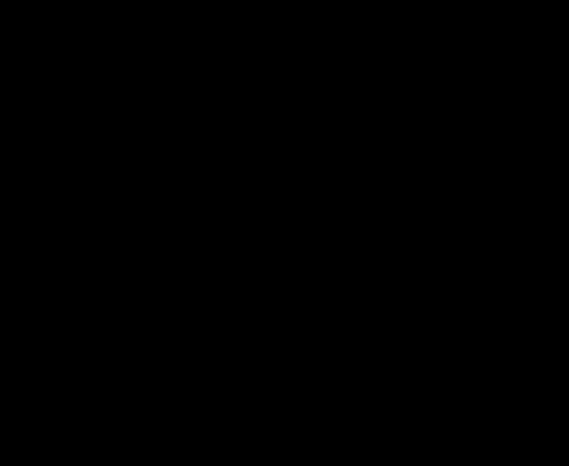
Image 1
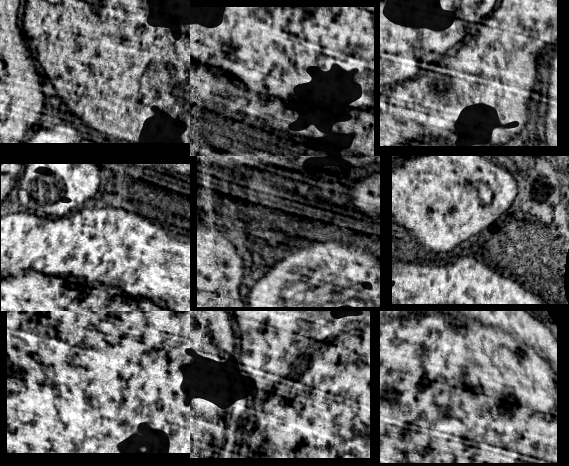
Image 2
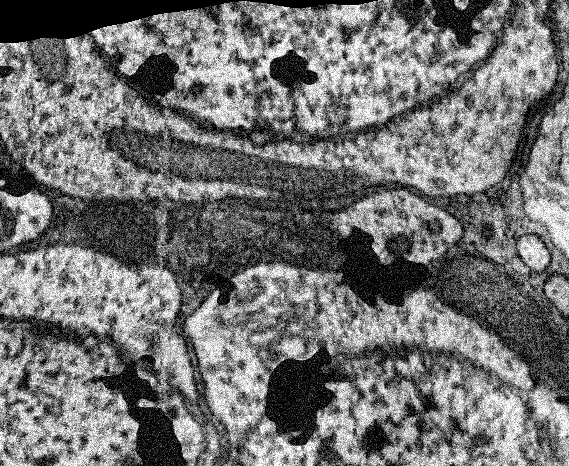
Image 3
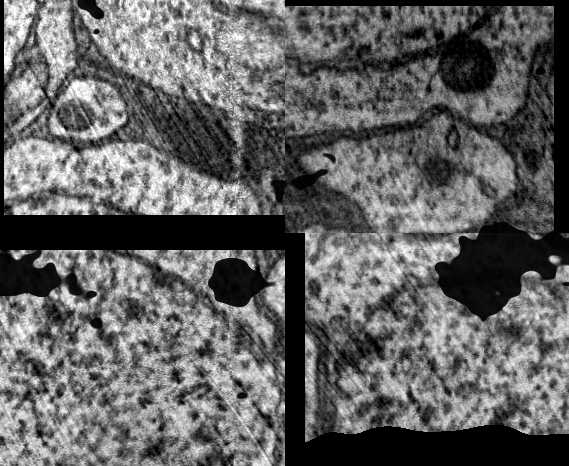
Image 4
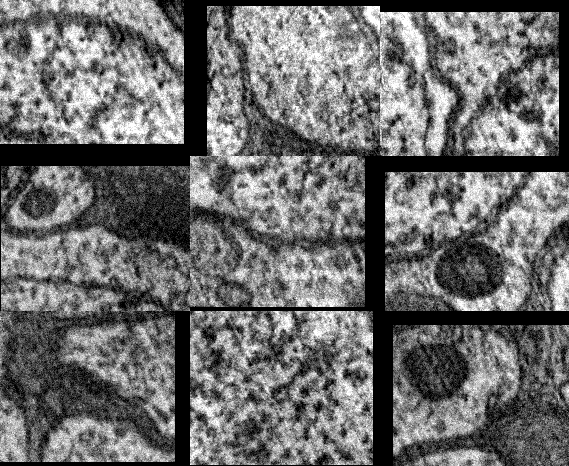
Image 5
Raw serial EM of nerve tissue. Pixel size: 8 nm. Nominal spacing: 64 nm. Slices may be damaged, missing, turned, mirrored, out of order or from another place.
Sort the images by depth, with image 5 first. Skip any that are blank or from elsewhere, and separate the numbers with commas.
5, 4, 2, 3

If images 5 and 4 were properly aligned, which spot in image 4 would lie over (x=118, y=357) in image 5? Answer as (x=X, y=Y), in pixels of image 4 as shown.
(x=339, y=170)

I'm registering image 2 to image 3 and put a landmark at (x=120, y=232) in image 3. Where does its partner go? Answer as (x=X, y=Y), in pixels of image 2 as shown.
(x=162, y=202)

